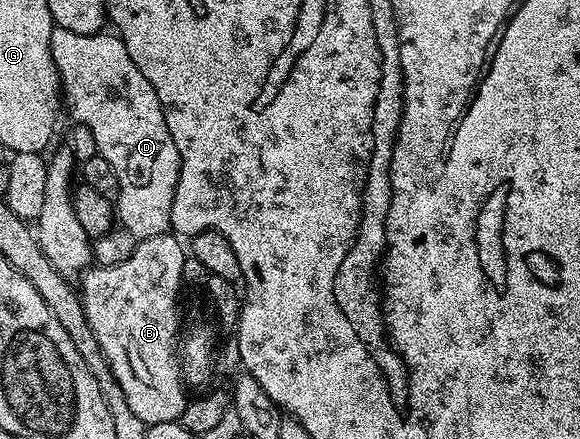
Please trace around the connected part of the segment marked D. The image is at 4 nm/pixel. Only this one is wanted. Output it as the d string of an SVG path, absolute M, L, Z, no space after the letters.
M53 27L50 34L50 52L57 72L60 73L62 100L69 112L96 143L95 151L109 162L118 178L118 198L115 202L116 215L123 231L134 234L137 241L149 240L165 235L172 226L174 194L180 177L180 155L174 138L166 126L164 107L158 102L154 86L134 66L134 58L126 50L119 35L99 34L87 36L74 34L71 30Z

